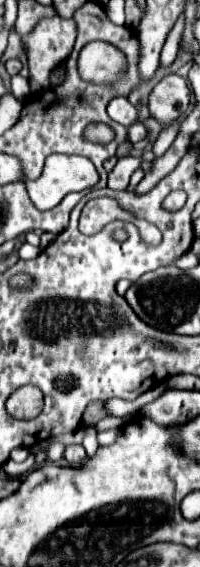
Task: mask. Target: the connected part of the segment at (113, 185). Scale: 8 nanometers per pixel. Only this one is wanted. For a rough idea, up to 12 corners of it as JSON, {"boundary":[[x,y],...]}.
{"boundary":[[121,158],[109,172],[109,188],[125,190],[143,158]]}

